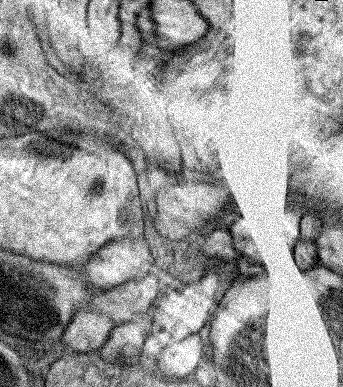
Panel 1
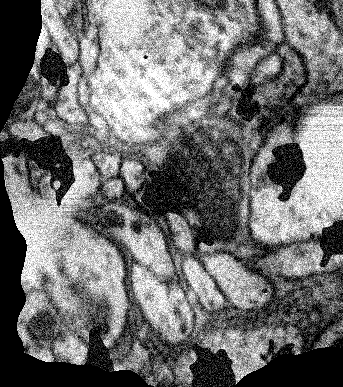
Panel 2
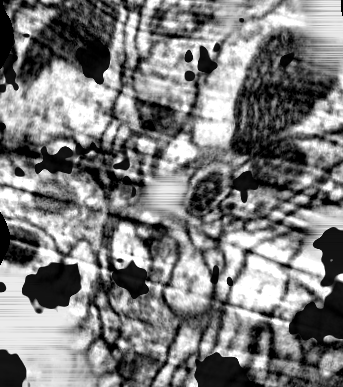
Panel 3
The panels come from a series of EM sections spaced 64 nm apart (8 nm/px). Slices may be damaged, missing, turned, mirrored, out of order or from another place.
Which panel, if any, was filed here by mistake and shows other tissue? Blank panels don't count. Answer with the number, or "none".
3

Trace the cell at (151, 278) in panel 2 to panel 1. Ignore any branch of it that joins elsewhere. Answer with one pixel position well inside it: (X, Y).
(178, 361)

